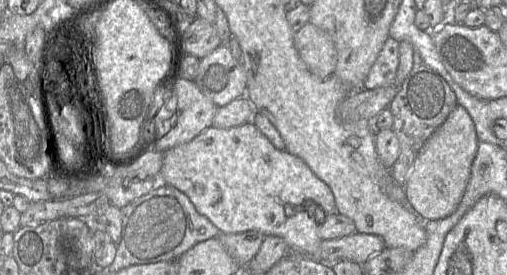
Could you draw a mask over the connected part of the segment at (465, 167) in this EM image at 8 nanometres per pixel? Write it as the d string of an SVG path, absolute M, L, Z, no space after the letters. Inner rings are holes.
M457 105L419 150L404 190L423 222L446 218L457 210L470 179L478 143L471 116L464 107Z

